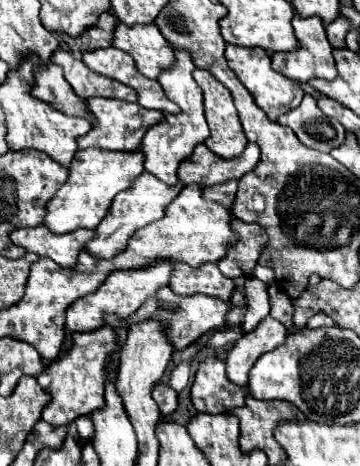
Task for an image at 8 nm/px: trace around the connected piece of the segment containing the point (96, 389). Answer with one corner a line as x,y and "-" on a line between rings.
109,326
97,328
93,332
75,332
73,344
51,362
45,372
37,378
39,386
51,396
49,404
43,408
41,420
53,426
71,424
79,416
87,416
93,410
101,408
103,402
103,384
105,384
105,360
109,352
117,348
115,332

